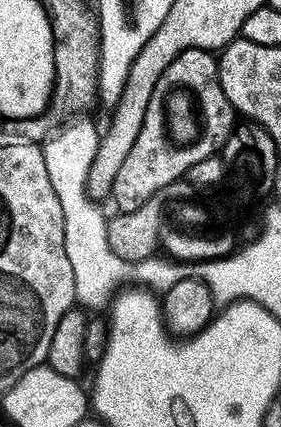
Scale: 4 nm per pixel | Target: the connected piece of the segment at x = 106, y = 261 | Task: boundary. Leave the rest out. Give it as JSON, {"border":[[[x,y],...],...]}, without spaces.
{"border":[[[75,117],[70,118],[44,144],[43,150],[51,185],[55,185],[55,197],[59,197],[63,209],[65,248],[69,254],[71,269],[75,273],[77,303],[89,308],[95,306],[96,303],[108,304],[111,292],[118,286],[117,281],[127,278],[131,267],[109,248],[107,215],[104,215],[100,211],[101,207],[89,198],[88,189],[85,188],[88,170],[91,169],[92,162],[95,160],[99,130],[97,131],[93,123],[75,119]]]}

